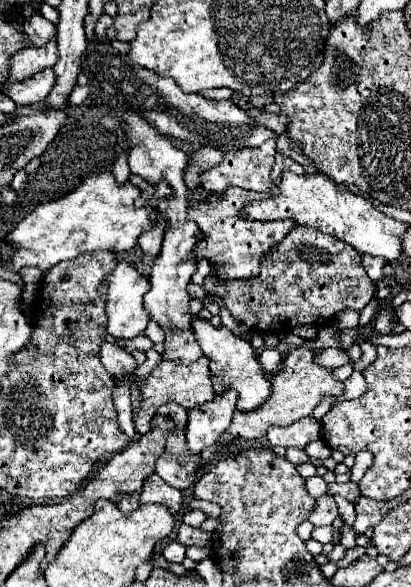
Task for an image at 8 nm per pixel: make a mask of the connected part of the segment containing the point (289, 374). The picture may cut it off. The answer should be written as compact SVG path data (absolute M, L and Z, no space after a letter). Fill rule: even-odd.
M301 345L301 347L293 349L287 355L287 359L283 361L283 371L265 373L267 379L269 379L269 383L271 383L271 397L263 405L259 405L257 409L253 409L253 411L235 411L233 423L227 429L227 433L223 433L221 439L213 447L207 447L207 449L201 451L201 463L213 461L213 457L221 451L221 447L225 447L233 439L261 439L261 437L265 437L267 427L271 427L271 425L283 425L283 427L287 427L293 421L311 415L313 407L319 405L323 397L327 397L327 395L341 395L343 383L339 383L331 375L329 369L323 369L323 367L315 365L313 357L315 357L315 353L309 347Z

